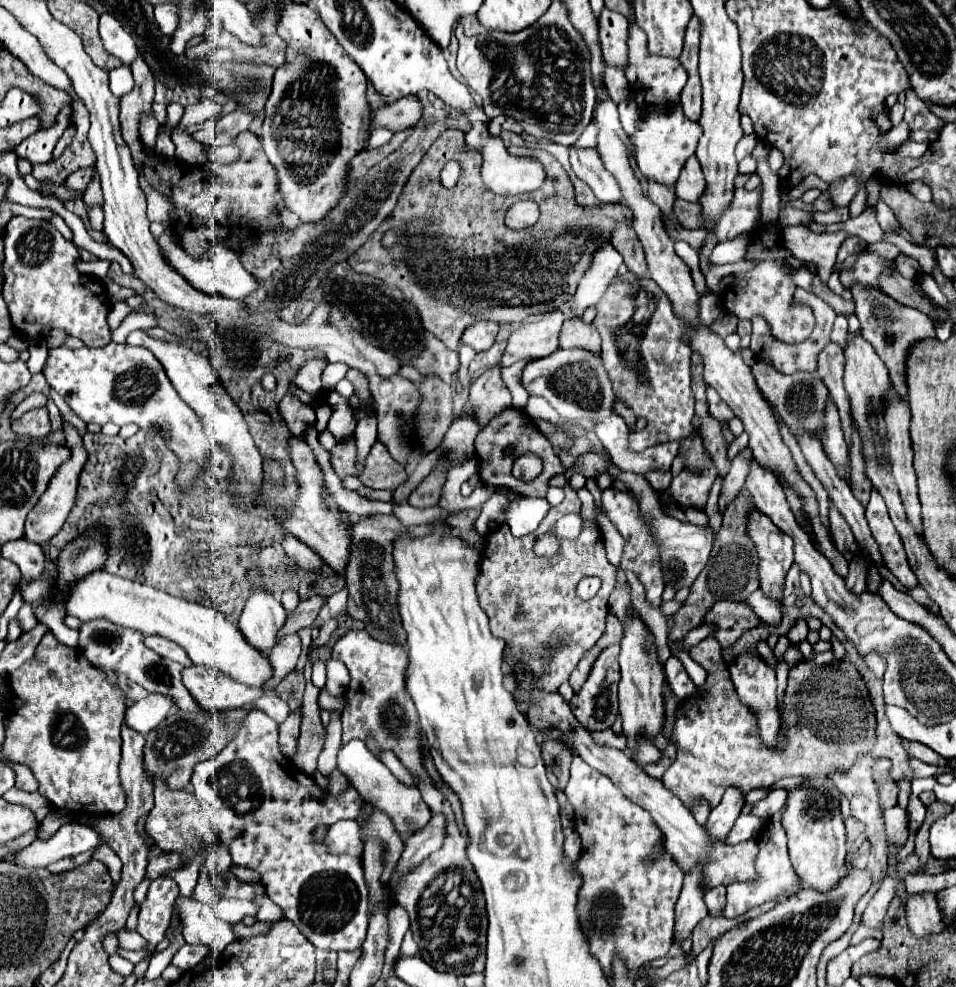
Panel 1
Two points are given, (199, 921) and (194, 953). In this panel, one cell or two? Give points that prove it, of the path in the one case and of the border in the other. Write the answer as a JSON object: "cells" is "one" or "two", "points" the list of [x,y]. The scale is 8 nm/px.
{"cells":"two","points":[[187,942],[189,944],[207,945],[213,953]]}

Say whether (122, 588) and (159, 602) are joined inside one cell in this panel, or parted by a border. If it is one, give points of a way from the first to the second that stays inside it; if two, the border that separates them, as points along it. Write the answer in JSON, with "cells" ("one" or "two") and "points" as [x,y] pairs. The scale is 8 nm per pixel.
{"cells":"one","points":[[159,599]]}

